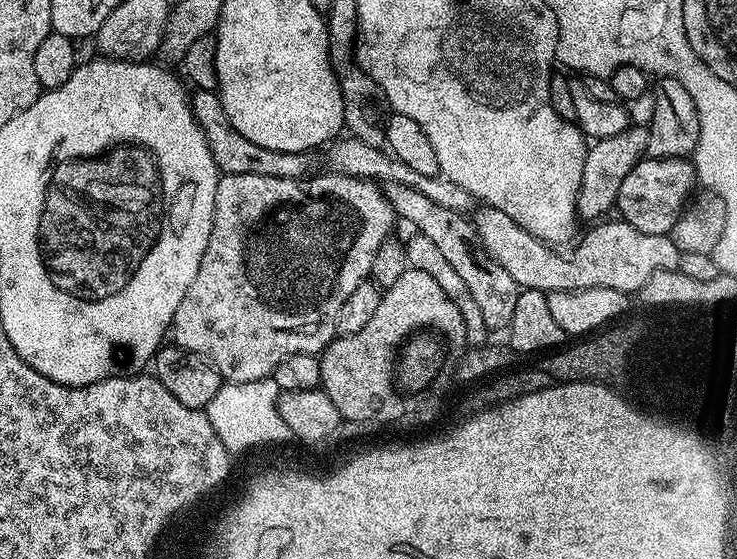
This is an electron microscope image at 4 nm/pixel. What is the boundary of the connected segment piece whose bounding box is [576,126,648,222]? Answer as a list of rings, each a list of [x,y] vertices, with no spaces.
[[[630,126],[622,130],[622,134],[614,134],[614,138],[595,141],[584,153],[584,169],[580,179],[580,189],[576,195],[577,217],[581,221],[592,220],[588,222],[596,222],[607,217],[609,215],[607,212],[613,211],[618,190],[622,190],[626,174],[634,170],[639,160],[645,159],[647,151],[648,130],[644,126]]]

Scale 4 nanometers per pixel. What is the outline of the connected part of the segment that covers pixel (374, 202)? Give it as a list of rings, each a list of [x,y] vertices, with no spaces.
[[[230,174],[220,177],[218,190],[214,196],[214,222],[210,230],[210,242],[206,246],[206,254],[202,254],[202,266],[198,266],[198,274],[194,274],[194,282],[190,282],[190,290],[186,290],[186,298],[178,302],[178,310],[172,319],[170,332],[173,337],[176,335],[175,343],[179,347],[197,352],[219,368],[221,377],[229,384],[269,379],[273,370],[287,356],[294,354],[314,356],[323,352],[337,335],[335,323],[338,310],[354,294],[359,284],[369,279],[374,256],[378,254],[384,241],[393,235],[392,203],[373,181],[359,180],[357,176],[320,175],[312,174],[303,180],[266,178],[262,174]]]

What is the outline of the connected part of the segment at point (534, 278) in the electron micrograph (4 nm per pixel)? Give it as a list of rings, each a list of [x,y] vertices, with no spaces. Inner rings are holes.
[[[487,206],[481,209],[474,216],[474,223],[482,246],[494,258],[494,262],[498,262],[502,270],[507,270],[514,282],[518,282],[522,290],[529,288],[549,294],[586,290],[588,287],[610,287],[612,290],[636,294],[650,274],[680,267],[680,252],[674,246],[671,235],[642,234],[642,230],[634,230],[634,226],[630,226],[623,218],[609,219],[589,227],[592,229],[584,237],[581,235],[571,245],[573,248],[569,252],[560,252],[564,250],[557,250],[518,226],[510,214],[502,214],[502,210]]]

